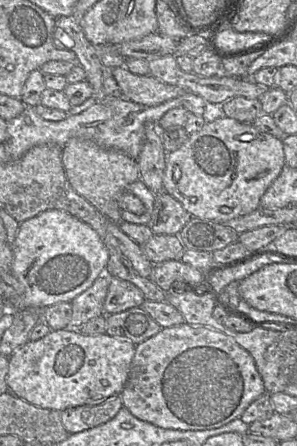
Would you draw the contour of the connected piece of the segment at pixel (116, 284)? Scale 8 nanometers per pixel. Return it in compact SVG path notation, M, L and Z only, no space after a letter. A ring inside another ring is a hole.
M110 277L104 302L104 315L116 314L130 308L140 307L144 301L144 294L137 286L126 280Z

